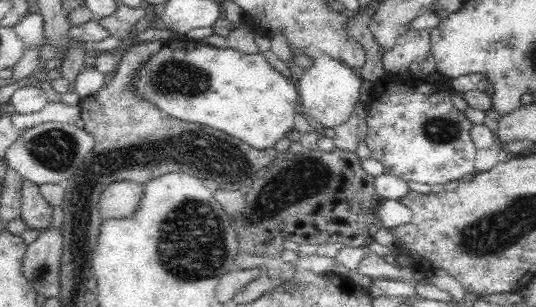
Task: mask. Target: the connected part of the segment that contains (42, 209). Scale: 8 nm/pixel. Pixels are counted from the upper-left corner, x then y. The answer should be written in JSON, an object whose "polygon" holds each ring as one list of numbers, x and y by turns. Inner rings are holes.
{"polygon":[[24,179,22,184,21,215,27,229,47,228,52,219,53,207,43,199,39,186]]}

